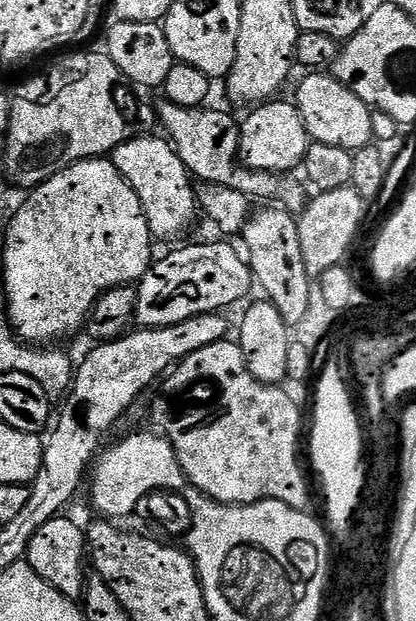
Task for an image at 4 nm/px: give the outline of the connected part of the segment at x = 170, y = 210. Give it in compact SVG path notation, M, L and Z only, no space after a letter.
M143 135L125 141L116 151L111 152L109 158L111 164L119 170L121 177L137 193L141 201L141 209L145 213L145 221L151 230L152 240L159 239L179 239L195 223L195 211L197 215L197 200L195 197L196 184L193 182L193 176L185 169L181 157L177 157L174 147L166 138L158 139L155 135Z

